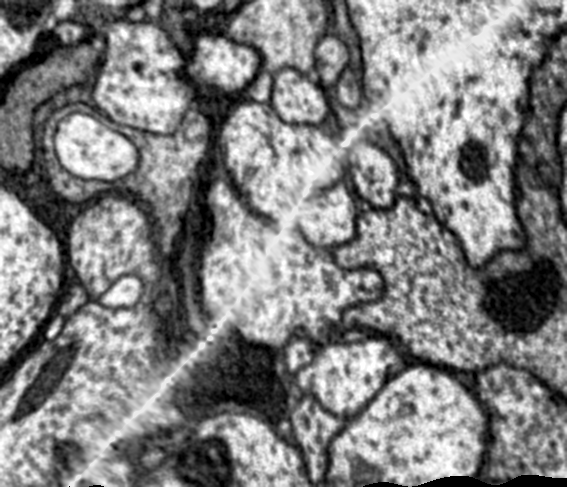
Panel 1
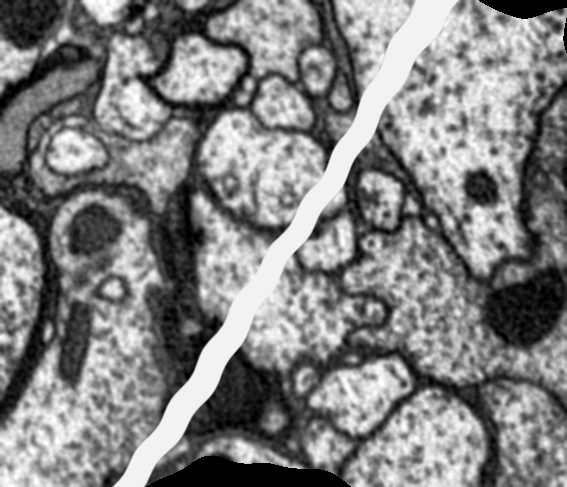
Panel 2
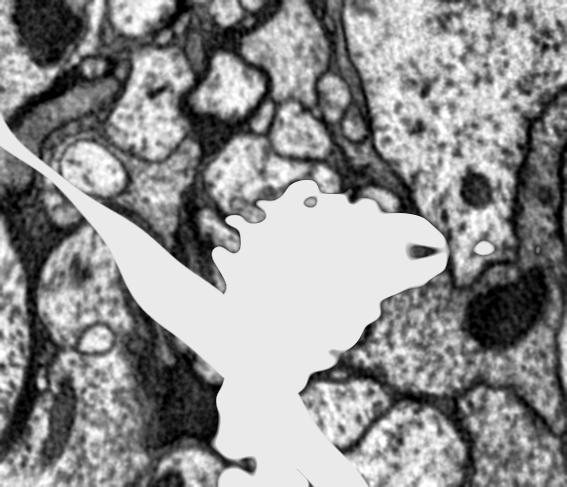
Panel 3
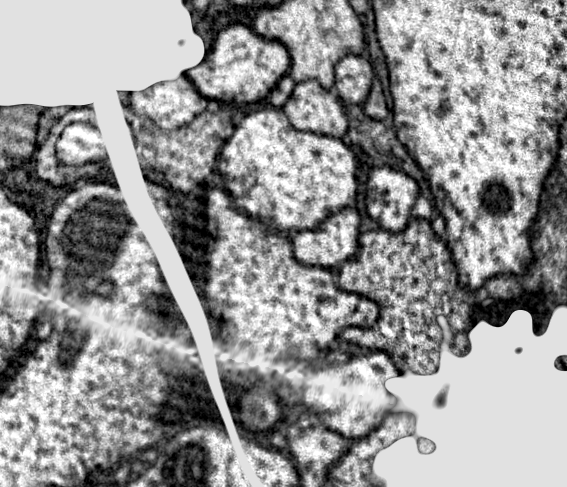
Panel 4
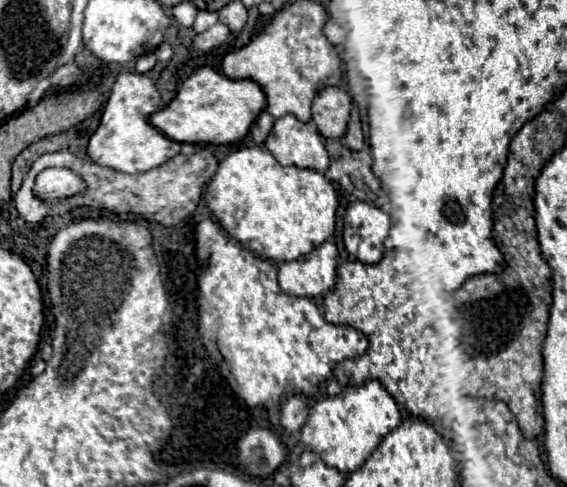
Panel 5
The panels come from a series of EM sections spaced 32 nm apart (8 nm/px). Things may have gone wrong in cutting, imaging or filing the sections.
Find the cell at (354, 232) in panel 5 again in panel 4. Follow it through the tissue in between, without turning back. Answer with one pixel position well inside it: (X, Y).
(391, 196)

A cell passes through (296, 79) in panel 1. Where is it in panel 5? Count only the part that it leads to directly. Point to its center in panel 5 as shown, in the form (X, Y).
(292, 143)

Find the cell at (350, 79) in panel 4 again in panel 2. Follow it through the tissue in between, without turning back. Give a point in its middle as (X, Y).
(317, 67)

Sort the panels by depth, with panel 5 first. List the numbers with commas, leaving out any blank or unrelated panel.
5, 4, 2, 3, 1

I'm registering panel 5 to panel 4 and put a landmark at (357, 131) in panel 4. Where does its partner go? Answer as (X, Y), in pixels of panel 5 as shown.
(336, 165)

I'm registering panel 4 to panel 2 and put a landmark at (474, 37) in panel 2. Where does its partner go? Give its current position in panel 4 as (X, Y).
(491, 41)

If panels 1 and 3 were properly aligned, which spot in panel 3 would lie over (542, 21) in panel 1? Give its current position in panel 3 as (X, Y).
(541, 83)

